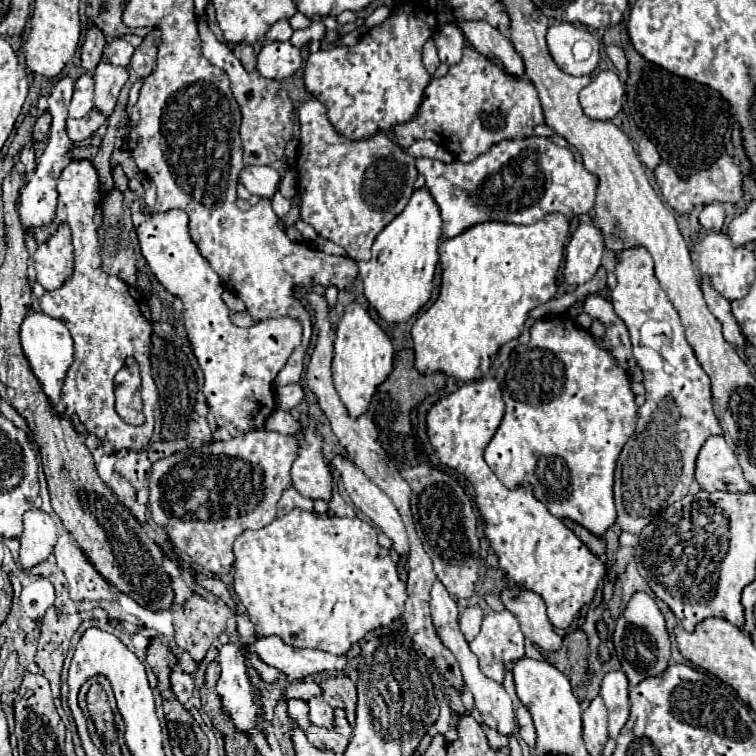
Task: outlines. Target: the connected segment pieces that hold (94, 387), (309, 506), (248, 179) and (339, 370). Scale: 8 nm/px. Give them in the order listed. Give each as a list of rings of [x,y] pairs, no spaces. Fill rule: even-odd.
[[[73,160],[61,172],[59,182],[57,182],[57,192],[59,192],[59,204],[57,204],[53,222],[49,222],[49,226],[37,226],[37,230],[33,230],[33,236],[41,244],[41,242],[49,240],[61,224],[69,224],[69,228],[71,228],[71,242],[73,242],[73,252],[75,252],[73,274],[59,290],[45,292],[45,296],[39,298],[41,310],[53,318],[59,318],[69,328],[73,342],[75,342],[75,360],[73,360],[73,366],[65,374],[65,382],[63,382],[63,390],[61,390],[61,402],[65,404],[67,414],[77,414],[81,424],[87,428],[87,432],[95,434],[101,440],[105,454],[117,454],[121,450],[143,452],[149,448],[149,442],[153,436],[153,410],[157,406],[157,388],[155,388],[155,382],[151,378],[151,362],[149,362],[149,346],[151,346],[151,332],[153,332],[149,304],[135,288],[127,286],[121,278],[109,276],[105,270],[101,270],[101,246],[97,240],[97,228],[101,224],[101,200],[103,200],[103,196],[99,192],[99,180],[97,180],[97,172],[95,172],[93,164],[89,160]],[[127,358],[137,360],[139,370],[141,370],[141,378],[143,378],[145,424],[141,424],[141,426],[129,426],[127,422],[123,422],[115,414],[115,408],[113,408],[113,402],[115,402],[113,378],[115,378],[117,370],[125,364]]]
[[[287,488],[277,504],[277,514],[283,516],[287,512],[291,512],[293,508],[303,508],[303,510],[313,510],[313,500],[301,496],[295,488]]]
[[[245,166],[239,174],[239,184],[259,198],[271,198],[279,184],[279,174],[271,166]]]
[[[351,302],[345,306],[345,312],[337,324],[337,338],[335,338],[335,356],[333,356],[333,384],[341,398],[341,402],[347,406],[351,416],[361,416],[373,394],[375,388],[389,376],[393,368],[393,344],[387,332],[381,330],[381,326],[371,318],[367,308],[363,308],[357,302]]]

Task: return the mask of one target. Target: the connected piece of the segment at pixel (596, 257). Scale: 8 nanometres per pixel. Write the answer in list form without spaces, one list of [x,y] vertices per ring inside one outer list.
[[[579,224],[566,246],[565,282],[583,284],[591,280],[601,266],[603,256],[603,238],[601,230],[593,224]]]

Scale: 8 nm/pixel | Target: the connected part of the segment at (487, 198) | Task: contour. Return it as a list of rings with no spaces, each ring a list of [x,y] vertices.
[[[543,136],[499,142],[469,164],[443,164],[433,158],[417,158],[415,162],[441,210],[445,238],[487,220],[535,224],[551,212],[561,212],[569,220],[593,208],[599,186],[599,178],[585,170],[569,148],[561,148]]]

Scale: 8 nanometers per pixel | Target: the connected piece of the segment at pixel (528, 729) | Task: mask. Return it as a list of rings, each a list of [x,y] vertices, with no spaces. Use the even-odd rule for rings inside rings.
[[[525,706],[517,708],[517,722],[519,722],[521,738],[527,742],[529,748],[533,748],[535,746],[535,728],[533,728],[533,720],[531,720],[531,716],[529,716]]]

